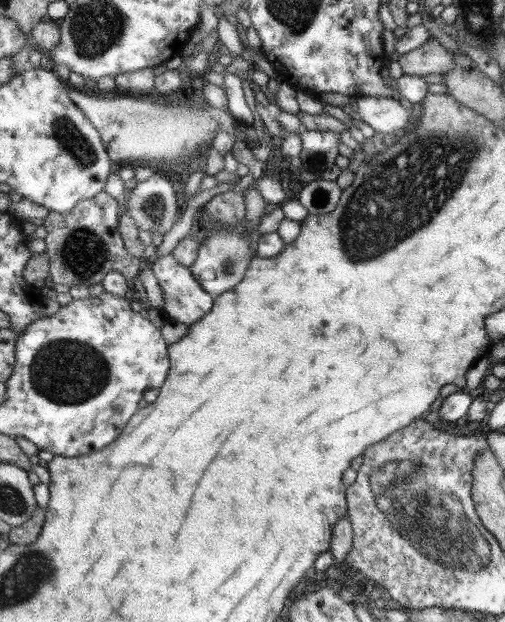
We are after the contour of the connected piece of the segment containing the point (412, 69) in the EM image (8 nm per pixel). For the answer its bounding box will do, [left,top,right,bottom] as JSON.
[399,39,454,78]

